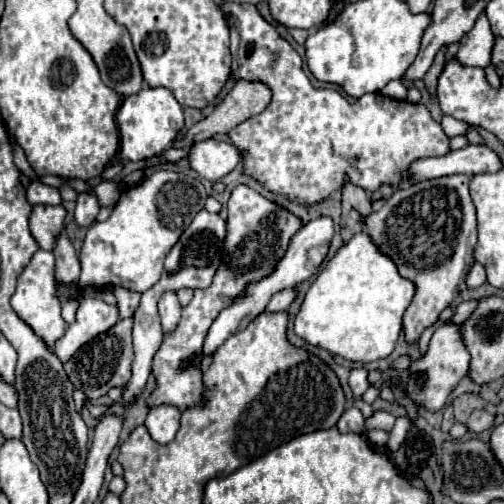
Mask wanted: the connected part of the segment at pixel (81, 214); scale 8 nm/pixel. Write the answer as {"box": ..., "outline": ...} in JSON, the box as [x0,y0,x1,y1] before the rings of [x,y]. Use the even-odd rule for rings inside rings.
{"box":[74,192,100,228],"outline":[[[86,192],[80,194],[78,200],[76,200],[76,210],[74,210],[74,220],[76,220],[76,224],[78,224],[78,226],[84,226],[84,228],[90,226],[90,224],[94,224],[98,210],[100,210],[100,204],[98,204],[96,196],[86,194]]]}

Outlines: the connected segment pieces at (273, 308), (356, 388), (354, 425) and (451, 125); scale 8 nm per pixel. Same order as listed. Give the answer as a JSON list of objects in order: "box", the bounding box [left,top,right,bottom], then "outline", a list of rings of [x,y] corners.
[{"box":[266,288,298,312],"outline":[[[298,288],[280,290],[280,292],[276,292],[276,294],[272,296],[272,300],[268,302],[266,310],[268,310],[268,312],[282,312],[282,310],[286,310],[286,308],[294,302],[296,296],[298,296]]]},{"box":[350,368,370,398],"outline":[[[358,368],[358,370],[352,370],[350,374],[350,388],[354,392],[354,398],[362,398],[362,394],[368,390],[370,382],[368,382],[368,370],[366,368]]]},{"box":[338,408,364,434],"outline":[[[348,408],[344,414],[342,414],[342,418],[338,420],[338,430],[342,432],[342,434],[346,434],[346,432],[354,432],[354,434],[364,434],[364,416],[362,416],[362,412],[358,410],[358,408]]]},{"box":[440,116,470,138],"outline":[[[444,116],[444,118],[442,118],[442,122],[440,122],[440,126],[442,126],[442,130],[446,132],[446,136],[448,136],[448,138],[460,136],[460,134],[464,134],[464,132],[470,128],[466,122],[456,120],[456,118],[452,118],[452,116]]]}]

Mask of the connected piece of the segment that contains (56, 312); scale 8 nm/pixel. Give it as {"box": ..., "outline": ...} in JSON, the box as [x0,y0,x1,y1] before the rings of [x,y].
{"box":[12,250,68,350],"outline":[[[36,250],[30,264],[18,280],[18,288],[12,296],[12,310],[32,328],[32,332],[42,338],[42,342],[52,350],[56,340],[64,336],[68,324],[60,316],[60,300],[56,296],[56,278],[54,278],[54,254],[46,250]]]}

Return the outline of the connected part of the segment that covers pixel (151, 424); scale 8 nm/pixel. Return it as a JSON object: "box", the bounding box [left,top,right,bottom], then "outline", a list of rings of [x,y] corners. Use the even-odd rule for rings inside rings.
{"box":[144,406,180,444],"outline":[[[156,406],[148,412],[144,426],[158,444],[168,444],[180,428],[180,412],[174,406]]]}

